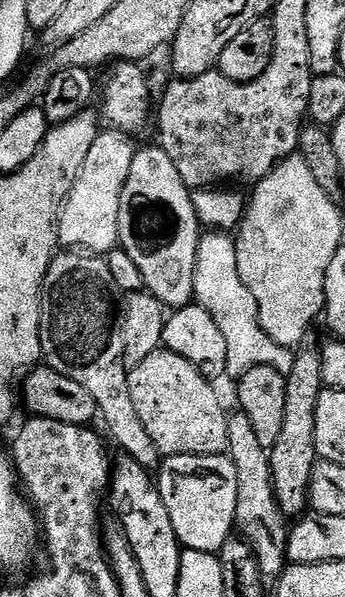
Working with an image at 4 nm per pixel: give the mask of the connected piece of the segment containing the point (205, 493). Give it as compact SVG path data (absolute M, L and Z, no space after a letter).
M174 455L164 457L158 466L158 488L162 495L162 503L166 503L166 511L170 515L170 523L174 523L174 535L178 535L184 549L206 551L219 554L220 548L233 536L238 507L238 471L234 471L234 463L227 455Z

